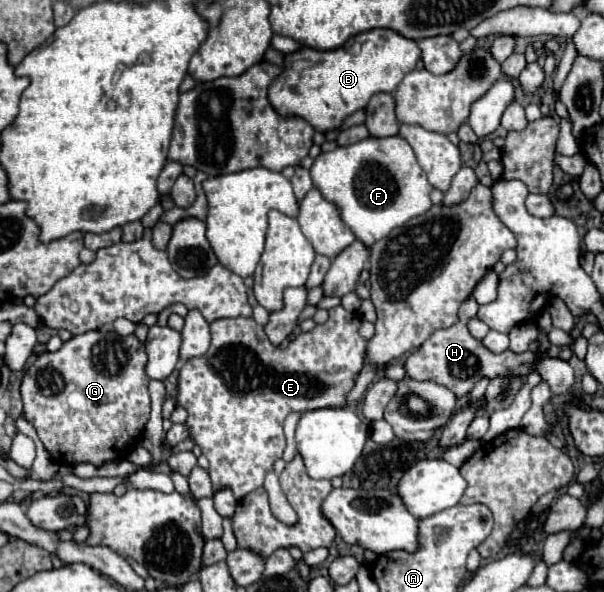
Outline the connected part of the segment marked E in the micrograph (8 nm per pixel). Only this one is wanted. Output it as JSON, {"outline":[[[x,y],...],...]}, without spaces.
{"outline":[[[335,306],[329,310],[329,320],[321,326],[315,326],[311,332],[301,332],[299,336],[295,336],[285,348],[281,346],[273,346],[263,330],[263,326],[259,326],[253,318],[227,318],[227,320],[217,320],[211,322],[211,346],[207,350],[207,354],[199,356],[199,358],[189,358],[183,368],[179,370],[179,396],[177,402],[189,412],[187,418],[187,426],[191,428],[191,436],[195,438],[195,442],[201,446],[203,454],[209,460],[209,476],[213,482],[213,488],[217,490],[219,486],[227,486],[233,490],[235,498],[241,500],[245,494],[253,492],[255,488],[263,486],[263,478],[269,470],[273,470],[275,460],[279,460],[283,456],[285,450],[285,436],[283,436],[283,422],[289,414],[293,412],[307,412],[307,410],[315,410],[315,408],[343,408],[347,406],[347,394],[351,392],[351,388],[355,386],[355,380],[365,364],[365,354],[367,354],[367,340],[359,334],[361,328],[361,318],[353,312],[347,312],[343,306]]]}

